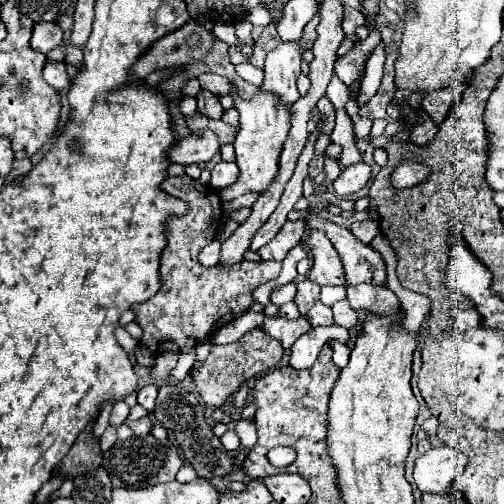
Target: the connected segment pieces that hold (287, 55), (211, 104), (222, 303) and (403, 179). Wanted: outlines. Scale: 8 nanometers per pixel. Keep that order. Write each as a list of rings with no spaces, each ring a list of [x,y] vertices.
[[[300,40],[280,42],[272,52],[268,52],[264,64],[264,82],[260,88],[274,92],[290,110],[292,104],[300,98],[296,90],[296,78],[300,76],[302,54],[304,46]]]
[[[202,90],[198,96],[198,112],[208,116],[208,118],[214,118],[214,120],[220,120],[222,114],[224,114],[224,108],[220,104],[220,96],[208,92],[208,90]]]
[[[186,174],[168,176],[162,182],[162,190],[186,200],[190,204],[190,212],[188,216],[172,220],[166,228],[168,244],[160,256],[162,286],[158,294],[144,304],[132,306],[132,310],[136,312],[136,322],[144,330],[140,344],[150,348],[154,356],[162,352],[184,354],[194,350],[198,344],[210,340],[216,330],[220,330],[234,318],[246,314],[256,304],[252,296],[254,290],[260,284],[274,280],[282,268],[282,262],[264,260],[240,260],[232,266],[218,264],[214,268],[204,268],[198,260],[198,252],[202,252],[202,248],[210,244],[216,238],[216,232],[220,230],[224,218],[220,194],[210,186],[202,186],[198,180],[192,180]]]
[[[402,162],[394,172],[392,172],[392,184],[396,188],[410,188],[420,184],[422,180],[428,178],[428,168],[424,164],[416,162]]]

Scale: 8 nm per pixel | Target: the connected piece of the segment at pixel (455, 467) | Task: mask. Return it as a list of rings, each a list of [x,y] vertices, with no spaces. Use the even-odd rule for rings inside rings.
[[[450,446],[430,448],[416,460],[414,480],[420,492],[440,494],[456,482],[456,476],[462,476],[466,466],[468,458],[460,450]]]

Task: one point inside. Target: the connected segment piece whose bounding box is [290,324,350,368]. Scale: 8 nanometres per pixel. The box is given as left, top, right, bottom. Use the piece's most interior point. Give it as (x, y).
(302, 355)

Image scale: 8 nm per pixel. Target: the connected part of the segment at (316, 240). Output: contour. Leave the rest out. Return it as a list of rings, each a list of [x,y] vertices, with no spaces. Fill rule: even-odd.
[[[310,230],[306,244],[314,258],[308,278],[320,286],[342,286],[344,284],[344,268],[340,256],[328,236],[320,230]]]

